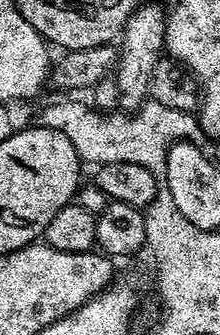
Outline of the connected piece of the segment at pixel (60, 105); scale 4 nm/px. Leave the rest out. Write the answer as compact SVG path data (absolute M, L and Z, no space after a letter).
M64 100L62 102L56 102L54 104L48 105L41 112L40 118L38 118L38 122L39 122L39 125L48 127L52 131L62 132L62 134L66 136L68 140L70 140L71 144L73 144L75 150L78 152L81 158L81 161L83 163L88 164L88 162L90 162L94 164L93 166L108 165L110 163L139 164L142 167L146 168L147 171L150 171L150 173L157 176L163 175L166 171L167 156L168 156L169 149L171 148L173 143L178 142L178 141L183 141L183 140L194 142L194 141L197 141L199 139L198 136L201 137L201 134L202 134L200 124L199 124L199 119L195 115L184 113L184 112L178 112L177 109L168 108L166 105L158 104L158 102L154 100L145 101L145 103L137 111L131 114L126 113L126 112L115 112L115 113L116 114L100 114L90 109L89 106L84 102L80 102L78 100Z

